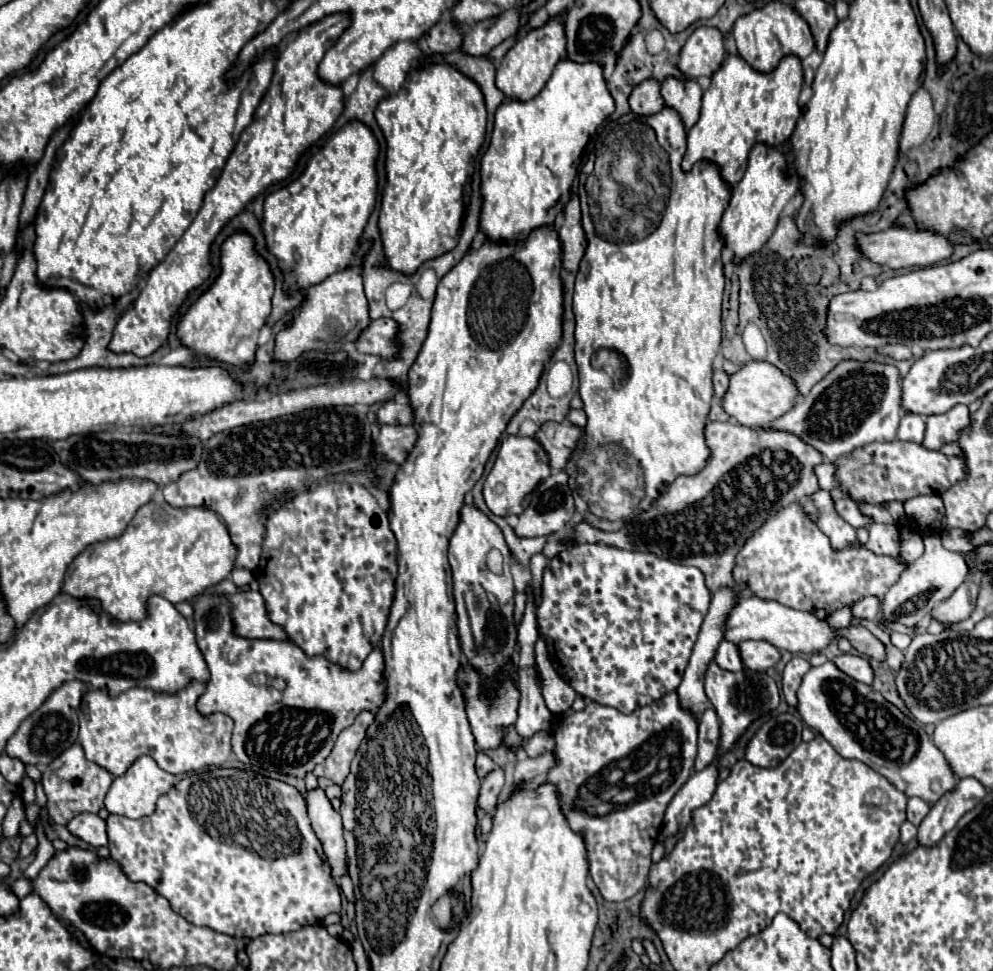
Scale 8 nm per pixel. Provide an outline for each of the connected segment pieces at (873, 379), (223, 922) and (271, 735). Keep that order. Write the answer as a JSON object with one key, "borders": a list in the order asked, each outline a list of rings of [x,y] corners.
{"borders":[[[[842,361],[812,387],[802,403],[798,399],[792,411],[770,425],[798,435],[828,461],[848,455],[852,449],[872,441],[894,441],[902,413],[900,381],[902,377],[894,365],[880,361]]],[[[242,769],[192,773],[158,799],[152,815],[136,821],[110,815],[106,825],[110,859],[124,869],[130,881],[142,881],[152,887],[170,901],[178,915],[194,925],[254,939],[266,933],[290,933],[306,925],[320,925],[328,913],[340,911],[342,897],[308,821],[306,801],[288,783]]],[[[204,593],[194,605],[194,631],[198,647],[210,669],[210,681],[206,685],[206,691],[200,695],[196,709],[202,717],[208,717],[212,713],[224,713],[232,717],[232,751],[238,757],[238,761],[264,769],[268,773],[306,777],[306,773],[310,773],[316,765],[326,761],[340,731],[350,727],[362,709],[376,711],[382,705],[386,691],[386,681],[382,675],[382,651],[374,649],[364,661],[364,665],[356,673],[350,673],[332,665],[320,655],[312,659],[306,657],[290,641],[236,637],[232,633],[232,621],[228,615],[230,609],[232,605],[226,597],[210,593]]]]}

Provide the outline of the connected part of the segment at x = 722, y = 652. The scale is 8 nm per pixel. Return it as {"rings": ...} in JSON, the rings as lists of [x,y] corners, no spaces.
{"rings":[[[722,641],[714,659],[722,669],[728,671],[740,671],[744,667],[740,661],[740,649],[738,645],[732,645],[732,641]]]}

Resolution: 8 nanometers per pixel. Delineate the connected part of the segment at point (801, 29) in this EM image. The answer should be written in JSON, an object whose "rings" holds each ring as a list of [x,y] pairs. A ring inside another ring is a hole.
{"rings":[[[780,1],[766,3],[762,9],[756,9],[750,15],[740,17],[734,23],[732,35],[740,57],[760,73],[770,73],[772,69],[776,69],[780,59],[786,55],[796,55],[798,59],[806,59],[812,51],[816,51],[816,43],[808,29],[808,23],[792,7]]]}

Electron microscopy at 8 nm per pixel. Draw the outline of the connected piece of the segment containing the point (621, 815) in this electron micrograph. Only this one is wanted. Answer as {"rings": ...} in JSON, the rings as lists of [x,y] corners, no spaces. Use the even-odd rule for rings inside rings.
{"rings":[[[676,691],[668,693],[666,697],[662,697],[660,701],[654,701],[652,705],[646,705],[646,707],[640,707],[636,709],[634,713],[630,715],[624,715],[620,713],[618,709],[612,709],[612,707],[604,707],[604,705],[598,705],[598,703],[588,703],[584,711],[572,711],[568,717],[564,715],[562,719],[556,721],[554,729],[554,739],[556,739],[556,757],[558,757],[558,765],[554,769],[550,769],[546,781],[550,783],[556,783],[556,789],[558,793],[562,795],[562,811],[564,815],[568,817],[568,823],[574,831],[586,831],[586,849],[588,849],[588,861],[590,861],[590,877],[594,879],[596,887],[600,889],[602,897],[606,901],[626,901],[630,897],[634,897],[636,893],[640,893],[644,887],[646,887],[646,877],[648,877],[648,869],[652,865],[652,859],[650,859],[650,853],[652,853],[652,847],[660,835],[660,825],[662,825],[662,819],[664,819],[664,811],[666,811],[666,805],[668,801],[676,795],[676,791],[684,785],[684,781],[692,775],[694,771],[694,761],[696,761],[696,749],[698,749],[698,717],[692,717],[692,713],[684,713],[684,709],[680,709],[680,701],[676,701]]]}

